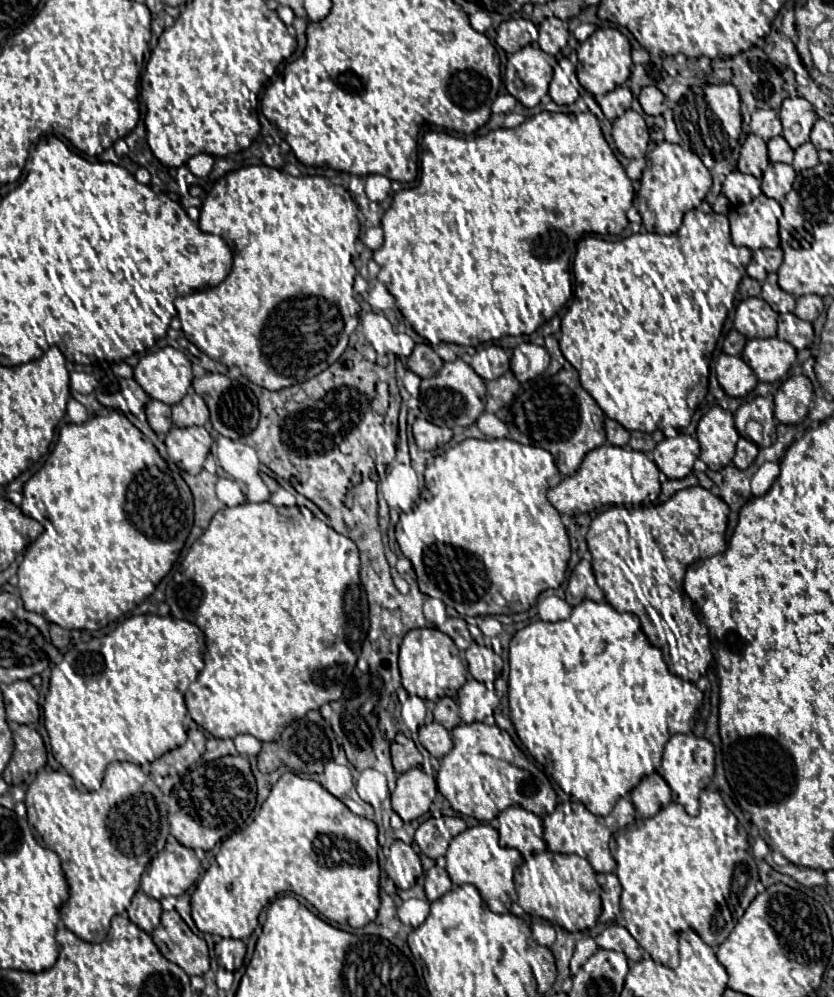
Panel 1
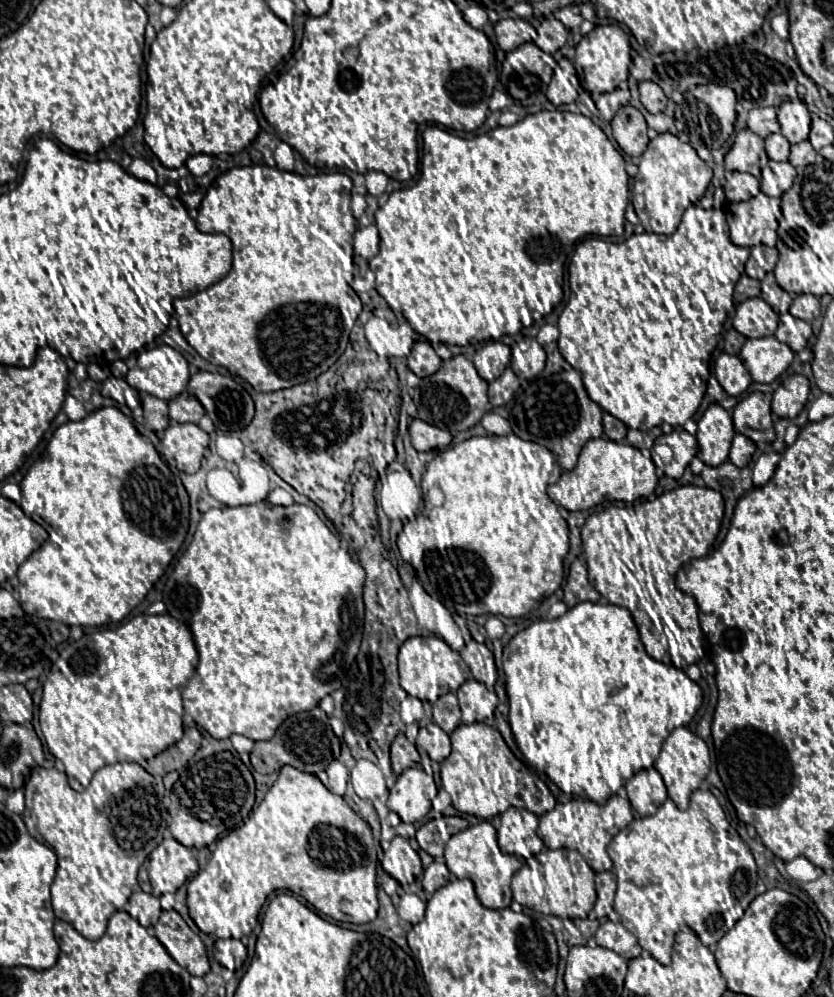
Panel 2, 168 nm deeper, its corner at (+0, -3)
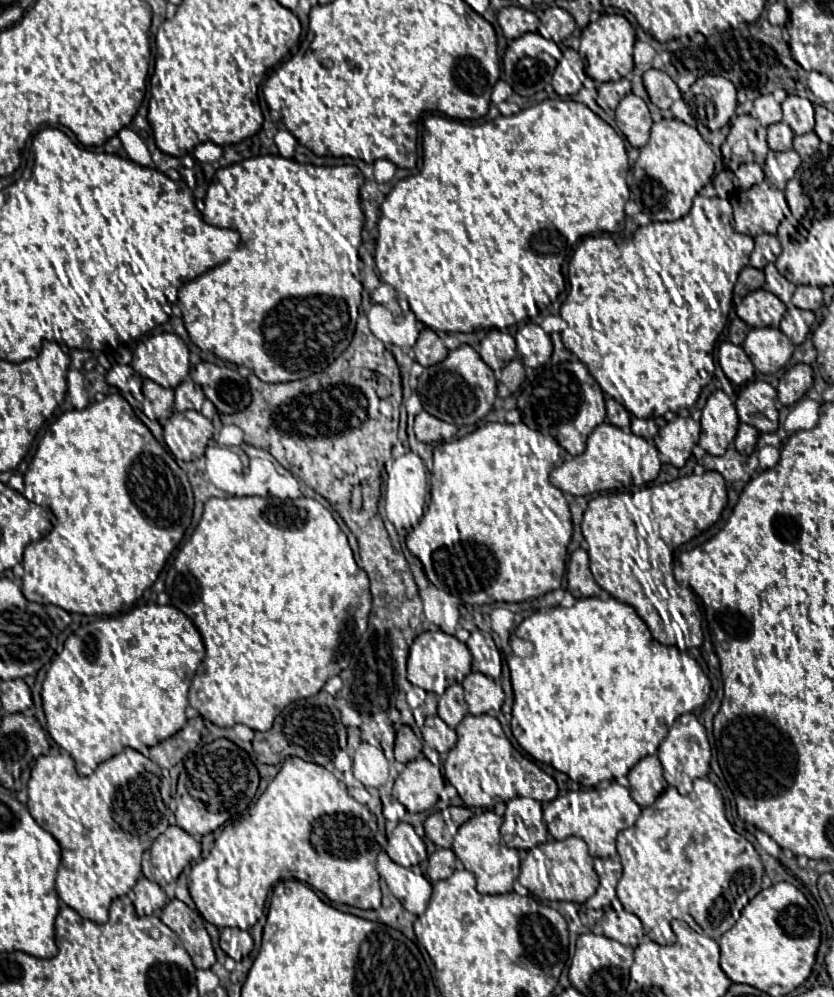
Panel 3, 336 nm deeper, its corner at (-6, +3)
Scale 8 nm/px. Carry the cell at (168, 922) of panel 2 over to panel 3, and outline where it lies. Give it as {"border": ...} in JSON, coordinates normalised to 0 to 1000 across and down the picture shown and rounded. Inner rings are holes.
{"border":[[[206,902],[194,912],[192,922],[213,938],[235,972],[252,972],[259,966],[259,958],[254,952],[254,944],[245,932],[245,924],[225,908]]]}

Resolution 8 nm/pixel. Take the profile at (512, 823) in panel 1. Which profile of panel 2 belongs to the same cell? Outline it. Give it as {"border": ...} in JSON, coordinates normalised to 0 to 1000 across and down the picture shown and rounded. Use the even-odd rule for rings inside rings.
{"border":[[[612,809],[609,813],[604,813],[602,827],[597,831],[597,848],[604,856],[614,856],[614,858],[621,858],[626,862],[633,862],[633,860],[647,856],[652,846],[645,840],[645,819],[631,811],[621,811],[621,809]]]}

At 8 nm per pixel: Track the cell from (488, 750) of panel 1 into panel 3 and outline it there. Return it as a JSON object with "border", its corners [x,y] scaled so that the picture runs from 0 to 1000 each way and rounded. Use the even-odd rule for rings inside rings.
{"border":[[[559,717],[547,729],[549,745],[532,763],[532,777],[547,789],[559,809],[590,811],[597,803],[612,803],[621,799],[638,799],[647,805],[662,803],[669,797],[667,783],[655,777],[640,763],[631,761],[614,749],[597,721],[588,717]]]}

